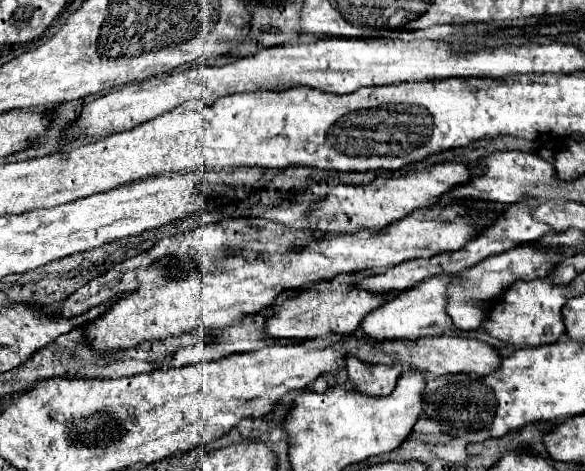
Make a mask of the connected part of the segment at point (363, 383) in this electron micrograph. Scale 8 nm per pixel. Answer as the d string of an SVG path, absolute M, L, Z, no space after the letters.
M347 359L347 373L355 391L371 397L385 397L395 389L403 367L399 363L393 367L365 367L357 363L357 359Z

